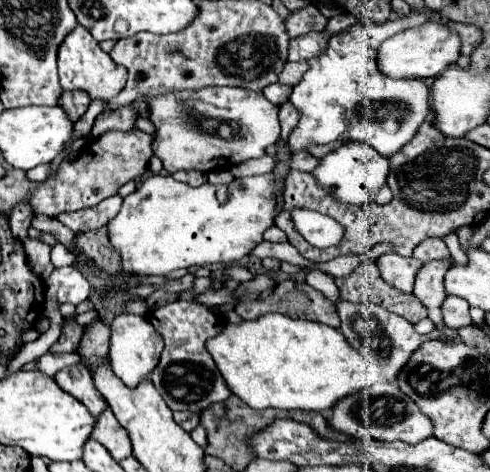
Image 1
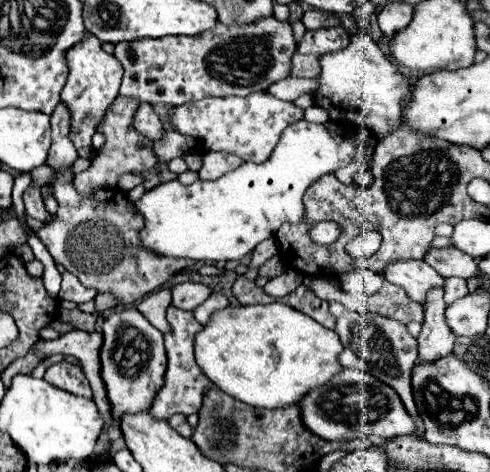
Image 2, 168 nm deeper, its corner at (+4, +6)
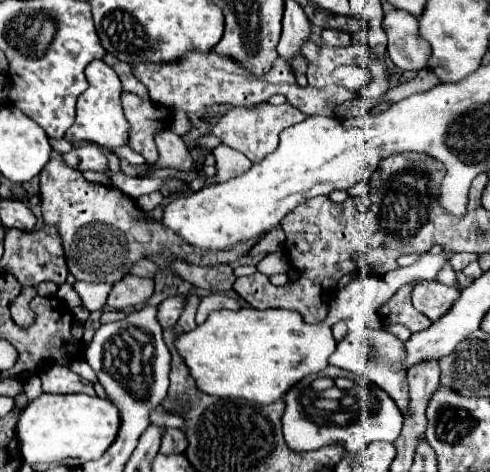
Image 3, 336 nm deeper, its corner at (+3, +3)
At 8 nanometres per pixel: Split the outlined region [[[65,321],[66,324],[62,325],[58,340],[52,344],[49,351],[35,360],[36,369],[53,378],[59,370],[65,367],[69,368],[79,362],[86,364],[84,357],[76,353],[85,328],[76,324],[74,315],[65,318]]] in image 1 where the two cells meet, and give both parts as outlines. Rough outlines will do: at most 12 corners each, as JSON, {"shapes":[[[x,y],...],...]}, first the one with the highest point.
{"shapes":[[[74,315],[48,352],[76,353],[85,328],[78,326]],[[80,353],[53,354],[35,360],[36,369],[53,378],[59,370],[79,362]]]}

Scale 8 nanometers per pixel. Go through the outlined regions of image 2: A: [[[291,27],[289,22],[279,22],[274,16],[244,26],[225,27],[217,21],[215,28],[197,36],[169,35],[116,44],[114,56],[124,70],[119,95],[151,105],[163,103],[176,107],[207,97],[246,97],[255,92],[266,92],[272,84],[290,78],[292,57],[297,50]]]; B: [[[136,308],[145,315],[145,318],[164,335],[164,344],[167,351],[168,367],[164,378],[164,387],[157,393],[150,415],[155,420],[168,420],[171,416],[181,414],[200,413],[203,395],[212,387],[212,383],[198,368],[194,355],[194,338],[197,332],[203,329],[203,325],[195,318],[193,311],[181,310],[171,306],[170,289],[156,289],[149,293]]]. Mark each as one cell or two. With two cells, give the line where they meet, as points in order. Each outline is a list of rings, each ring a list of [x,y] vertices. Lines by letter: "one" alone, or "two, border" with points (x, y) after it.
A: one
B: two, border (170, 304), (165, 312), (170, 330), (164, 335)

